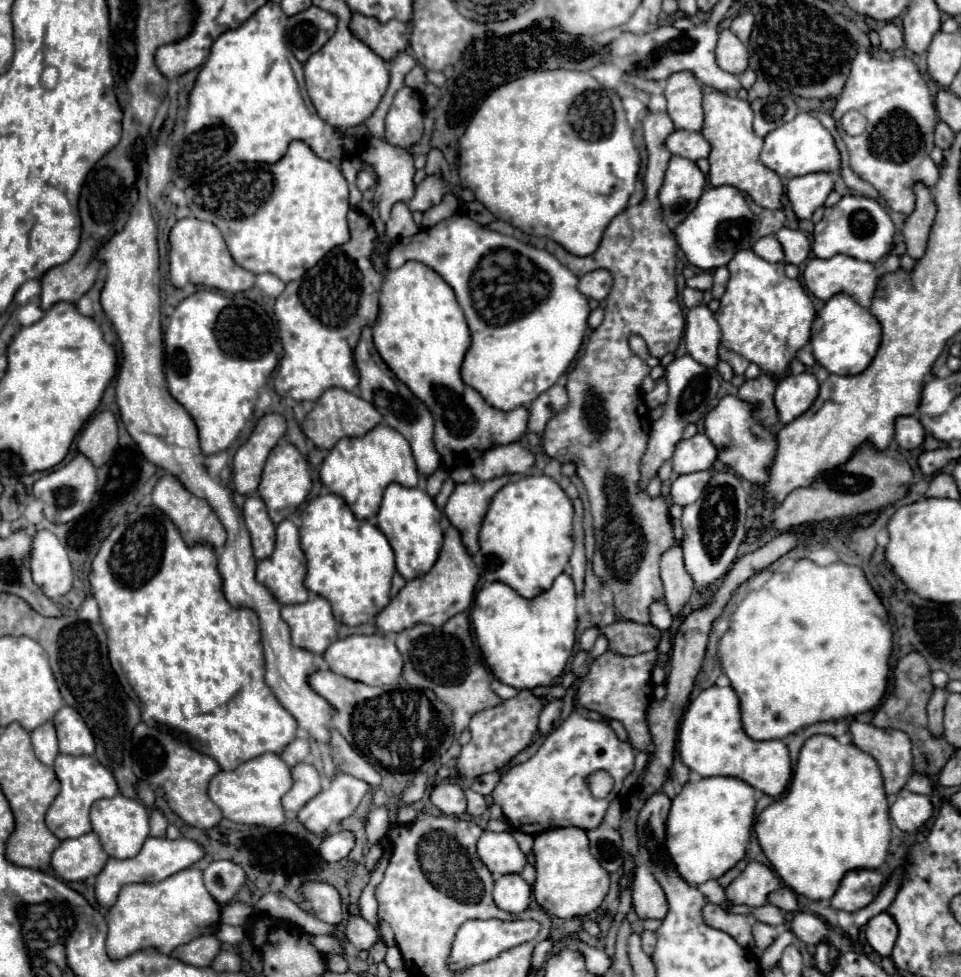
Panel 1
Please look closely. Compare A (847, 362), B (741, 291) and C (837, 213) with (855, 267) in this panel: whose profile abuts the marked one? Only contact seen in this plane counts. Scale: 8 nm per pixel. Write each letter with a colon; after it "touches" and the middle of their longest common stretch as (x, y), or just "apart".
A: touches (851, 298)
B: touches (805, 287)
C: touches (848, 255)

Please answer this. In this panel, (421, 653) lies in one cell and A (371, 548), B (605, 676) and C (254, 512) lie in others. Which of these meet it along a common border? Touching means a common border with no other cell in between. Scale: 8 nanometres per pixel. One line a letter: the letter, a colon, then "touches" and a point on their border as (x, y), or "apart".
A: apart
B: apart
C: apart

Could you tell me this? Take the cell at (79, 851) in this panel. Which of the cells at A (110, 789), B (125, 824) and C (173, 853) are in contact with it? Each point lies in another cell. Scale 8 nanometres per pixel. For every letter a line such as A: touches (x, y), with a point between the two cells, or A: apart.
A: touches (76, 836)
B: touches (101, 843)
C: touches (102, 868)

